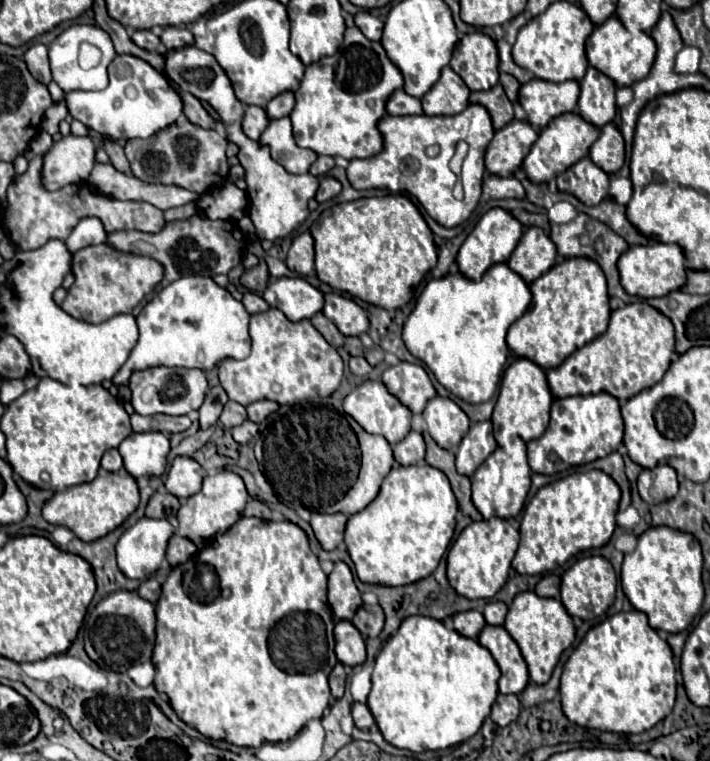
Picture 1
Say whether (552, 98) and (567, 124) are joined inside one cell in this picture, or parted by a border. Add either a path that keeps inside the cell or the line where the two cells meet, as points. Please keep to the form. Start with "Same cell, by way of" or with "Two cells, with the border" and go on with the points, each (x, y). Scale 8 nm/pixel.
Two cells, with the border (539, 130), (546, 128), (551, 123), (551, 120), (554, 120), (555, 118), (562, 116), (563, 114), (568, 114), (569, 112), (576, 111)

